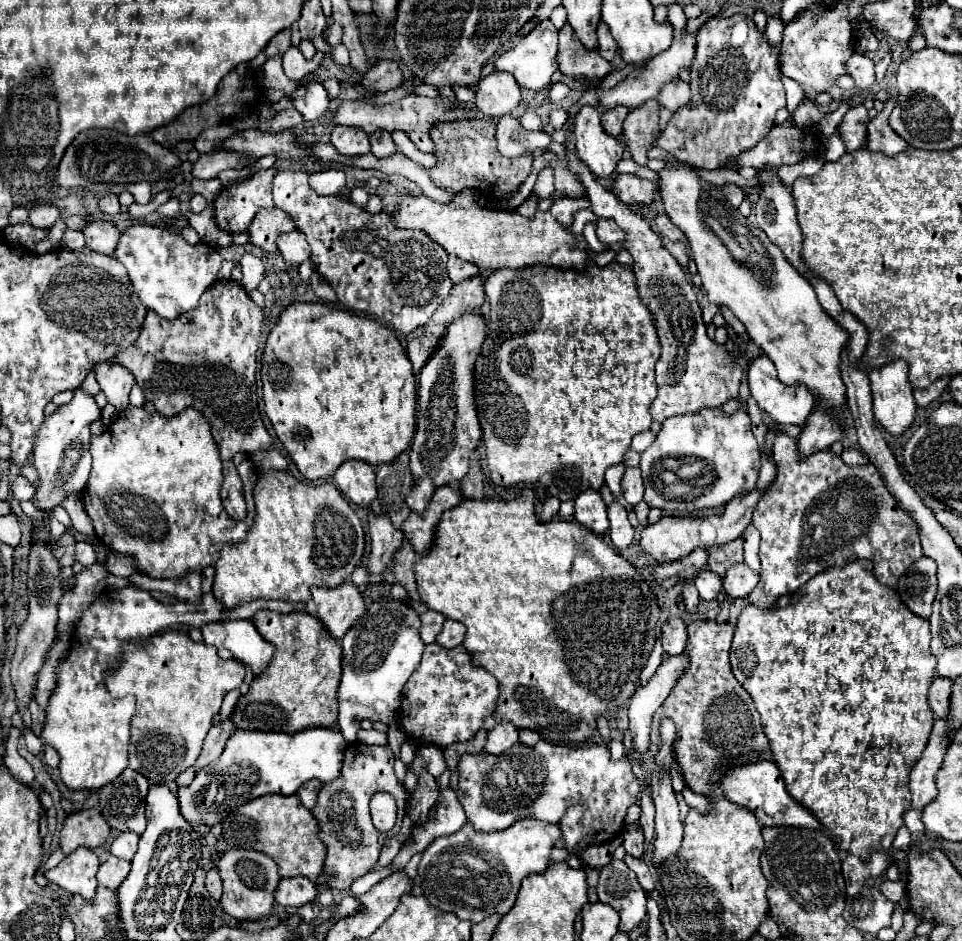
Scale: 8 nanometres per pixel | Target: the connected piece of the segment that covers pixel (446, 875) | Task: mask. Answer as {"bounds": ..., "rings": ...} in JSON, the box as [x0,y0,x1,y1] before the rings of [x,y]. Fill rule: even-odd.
{"bounds":[419,820,561,924],"rings":[[[517,820],[507,830],[477,832],[469,822],[461,830],[435,838],[421,854],[419,884],[427,900],[453,912],[459,920],[479,924],[491,914],[507,914],[517,898],[521,880],[533,872],[543,872],[549,864],[549,854],[561,830],[557,824],[541,820]]]}

